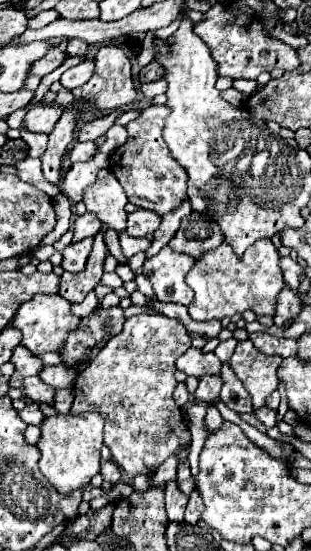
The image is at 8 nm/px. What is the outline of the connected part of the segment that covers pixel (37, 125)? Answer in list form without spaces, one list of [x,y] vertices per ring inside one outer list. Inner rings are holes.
[[[32,105],[24,117],[22,127],[30,133],[50,133],[60,119],[62,109],[56,105]]]

